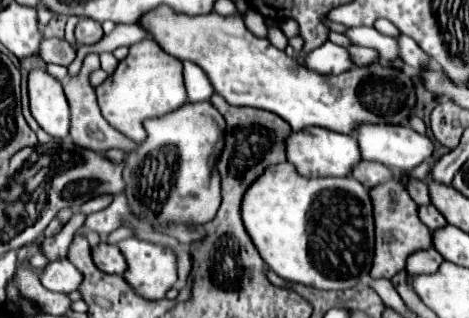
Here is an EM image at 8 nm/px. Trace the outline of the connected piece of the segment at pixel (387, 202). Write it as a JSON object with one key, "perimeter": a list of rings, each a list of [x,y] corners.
{"perimeter":[[[388,179],[378,187],[370,189],[370,199],[374,199],[374,233],[376,233],[376,249],[374,249],[374,267],[370,271],[372,277],[392,279],[406,265],[406,257],[414,251],[432,247],[432,231],[418,219],[418,205],[410,199],[408,191],[400,181]]]}

